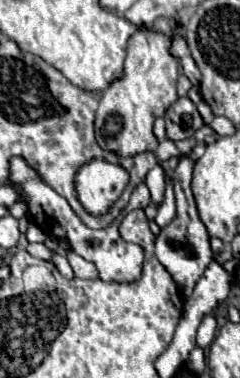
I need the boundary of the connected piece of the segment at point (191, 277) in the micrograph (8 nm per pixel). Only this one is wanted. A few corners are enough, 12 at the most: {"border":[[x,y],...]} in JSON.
{"border":[[193,160],[173,176],[177,216],[161,230],[157,260],[183,298],[213,260],[191,192]]}

